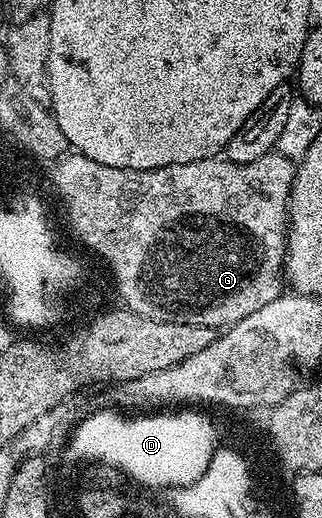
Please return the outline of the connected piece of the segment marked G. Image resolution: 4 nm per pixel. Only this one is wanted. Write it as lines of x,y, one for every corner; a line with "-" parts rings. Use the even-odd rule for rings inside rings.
68,152
54,162
55,170
51,173
51,181
55,184
55,193
63,200
67,208
67,221
79,241
87,249
92,249
105,264
111,268
115,276
115,289
124,306
131,312
141,315
150,321
161,323
177,323
193,325
196,330
219,329
230,327
239,321
261,311
267,303
273,303
285,293
285,274
283,259
287,256
287,204
291,201
291,185
295,182
295,165
279,152
266,153
261,159
253,159
253,163
233,163
222,156
201,159
193,163
166,165
163,169
118,169
105,167
105,163
97,163
86,157
84,153

